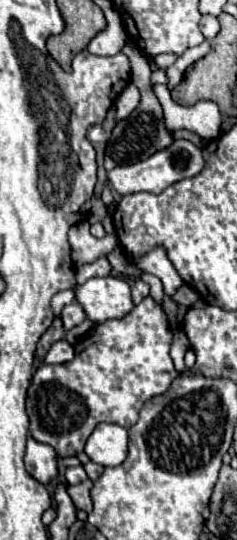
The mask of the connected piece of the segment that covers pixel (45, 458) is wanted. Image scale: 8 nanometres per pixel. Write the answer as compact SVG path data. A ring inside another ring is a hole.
M28 437L24 463L26 463L26 471L42 485L48 485L58 475L56 451L50 445L34 441L32 437Z

